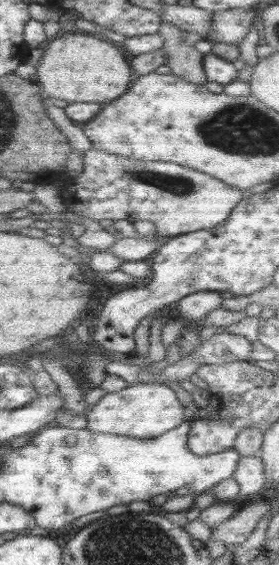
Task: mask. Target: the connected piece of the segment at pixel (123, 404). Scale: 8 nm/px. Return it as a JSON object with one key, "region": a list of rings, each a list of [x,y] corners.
{"region":[[[150,381],[126,386],[118,392],[105,394],[86,414],[85,429],[99,434],[112,434],[139,440],[152,439],[183,422],[184,408],[181,407],[175,391],[166,385]]]}

